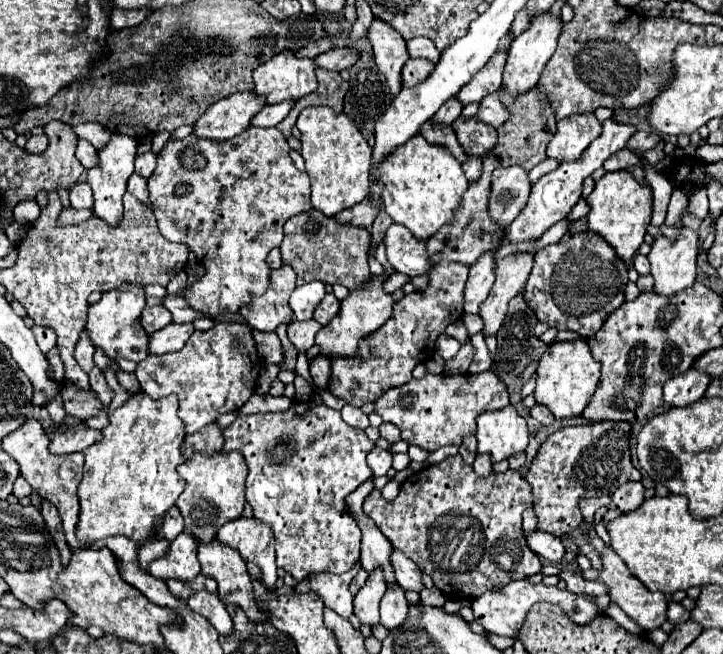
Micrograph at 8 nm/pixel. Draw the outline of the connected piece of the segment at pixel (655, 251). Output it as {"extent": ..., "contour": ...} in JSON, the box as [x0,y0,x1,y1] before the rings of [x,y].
{"extent":[648,228,698,296],"contour":[[[682,228],[676,238],[662,234],[654,236],[648,260],[652,264],[654,292],[672,296],[678,290],[690,286],[696,278],[696,256],[698,256],[698,232]]]}

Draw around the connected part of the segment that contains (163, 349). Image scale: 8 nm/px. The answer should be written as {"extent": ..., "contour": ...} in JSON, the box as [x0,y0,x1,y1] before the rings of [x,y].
{"extent":[150,322,194,354],"contour":[[[186,322],[186,324],[168,324],[166,328],[154,332],[150,336],[150,354],[168,354],[168,352],[176,352],[180,350],[186,340],[194,334],[194,324]]]}

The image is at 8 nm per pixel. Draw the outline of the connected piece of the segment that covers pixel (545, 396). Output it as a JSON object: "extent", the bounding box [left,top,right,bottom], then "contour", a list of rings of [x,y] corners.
{"extent":[536,338,600,420],"contour":[[[576,338],[570,342],[558,342],[548,346],[538,362],[538,382],[536,382],[536,402],[550,408],[556,420],[580,416],[582,408],[590,402],[590,396],[600,380],[600,362],[594,360],[588,340]]]}

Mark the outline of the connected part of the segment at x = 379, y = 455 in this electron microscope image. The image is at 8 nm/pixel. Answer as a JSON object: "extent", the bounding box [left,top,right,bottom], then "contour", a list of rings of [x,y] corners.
{"extent":[368,448,392,476],"contour":[[[374,448],[368,456],[368,466],[372,468],[374,476],[384,476],[392,468],[392,454],[388,450]]]}

